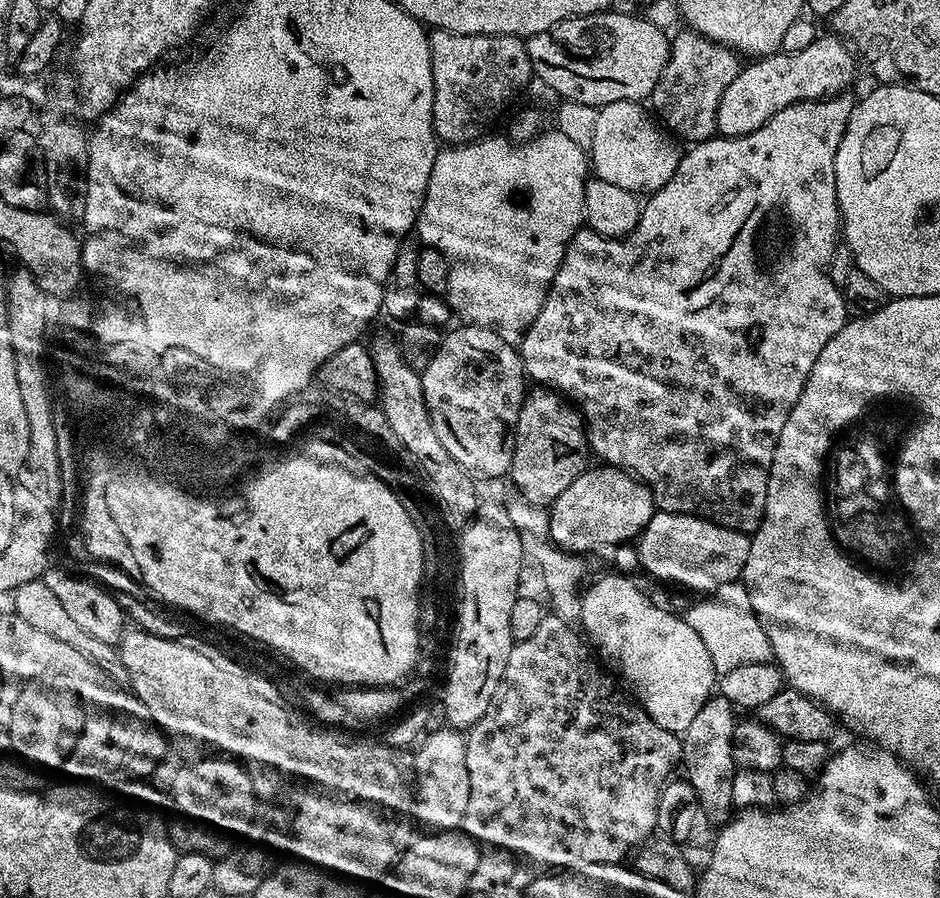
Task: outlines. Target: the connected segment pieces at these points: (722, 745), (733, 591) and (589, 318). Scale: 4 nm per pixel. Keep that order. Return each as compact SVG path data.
M714 694L682 733L682 772L684 768L683 775L694 788L703 818L713 826L728 823L734 812L734 774L738 765L732 757L732 735L737 719L737 709L728 699Z
M743 583L720 585L707 598L697 600L700 601L686 612L686 619L690 626L694 626L702 642L706 642L710 662L714 662L716 669L729 672L734 670L734 666L750 666L750 662L773 659L770 638L766 638L766 630L762 630L750 606L750 594L746 594Z
M848 94L830 96L823 100L804 100L800 104L790 106L786 110L778 110L774 118L770 118L758 130L754 130L745 136L730 136L727 138L713 138L703 142L696 142L692 148L683 153L678 162L678 170L674 170L674 178L666 182L658 191L651 193L643 201L640 209L640 221L638 226L628 236L622 236L618 240L611 240L609 236L600 236L591 228L583 226L570 238L565 256L554 274L553 282L549 287L542 308L538 316L534 318L533 324L525 330L525 334L518 343L520 359L524 361L525 377L533 385L552 389L554 392L563 394L569 401L574 402L581 416L584 418L584 427L588 434L588 447L591 455L596 456L597 461L613 468L622 468L631 472L636 479L641 480L652 492L652 501L657 509L662 512L681 512L686 515L701 516L703 519L712 520L722 527L730 527L734 531L742 531L747 534L754 533L764 517L766 510L766 486L770 478L770 466L774 462L774 450L778 446L778 434L782 434L782 426L786 426L786 418L790 418L790 410L794 410L794 402L798 402L798 394L802 394L802 386L806 386L806 378L810 378L810 370L814 370L814 362L818 362L818 354L826 347L826 342L842 330L842 326L850 319L850 309L844 298L842 288L835 284L828 276L828 265L835 252L838 243L838 233L842 228L840 218L840 207L836 197L836 155L838 146L842 142L842 134L846 134L846 126L850 122L850 114L854 107L854 100Z

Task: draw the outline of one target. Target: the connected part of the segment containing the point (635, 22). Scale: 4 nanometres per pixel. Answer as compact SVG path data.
M605 10L585 16L572 16L569 20L558 22L549 32L539 32L527 37L534 76L544 79L565 101L589 104L597 109L610 102L647 101L654 86L658 86L658 78L662 78L662 72L666 70L670 51L669 33L654 26L654 22L645 20L643 15L631 16L628 12L616 11Z

